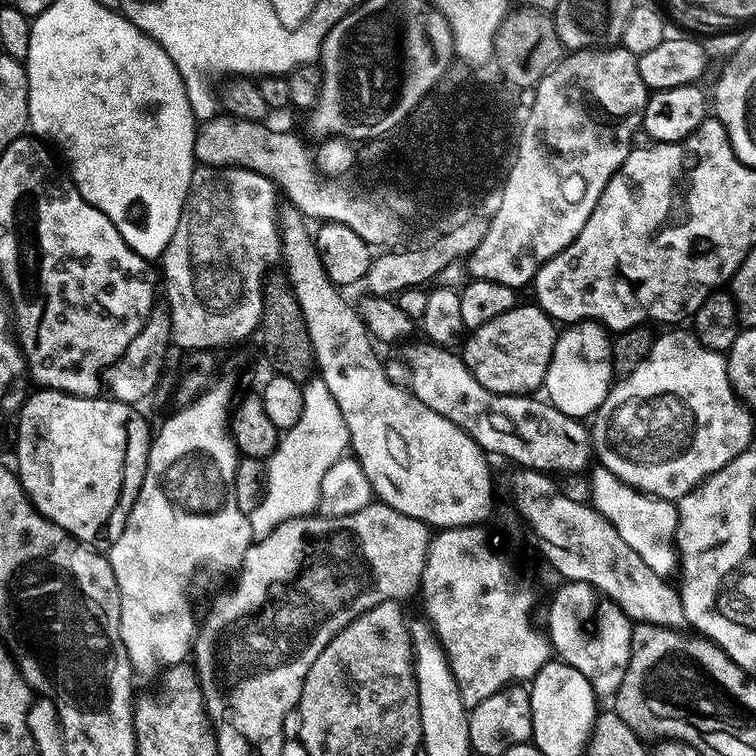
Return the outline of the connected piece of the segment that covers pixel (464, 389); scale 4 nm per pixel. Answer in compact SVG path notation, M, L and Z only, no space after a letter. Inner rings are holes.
M422 340L420 344L411 346L406 353L408 365L411 366L412 387L411 391L426 406L449 418L455 425L459 426L468 436L478 442L485 453L494 456L505 456L513 460L514 465L521 469L532 469L538 472L557 474L580 474L593 463L594 447L592 445L591 431L586 427L583 419L575 416L562 414L554 405L548 403L547 399L532 400L531 395L507 396L498 394L496 391L486 390L484 386L469 372L461 355L452 353L451 349L443 345L437 345Z

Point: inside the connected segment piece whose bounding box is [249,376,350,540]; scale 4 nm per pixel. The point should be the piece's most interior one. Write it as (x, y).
(294, 471)

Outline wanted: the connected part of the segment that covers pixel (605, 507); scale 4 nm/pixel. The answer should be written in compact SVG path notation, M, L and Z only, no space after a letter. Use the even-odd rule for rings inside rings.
M596 466L590 472L592 496L590 504L604 515L630 550L638 553L638 558L654 570L654 574L668 578L671 572L678 568L678 547L676 544L676 527L680 521L677 505L670 500L657 496L649 496L622 482L610 470ZM596 468L596 469L595 469ZM593 471L593 472L592 472Z

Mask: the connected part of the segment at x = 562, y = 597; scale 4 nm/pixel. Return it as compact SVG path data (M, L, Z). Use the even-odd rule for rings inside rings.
M577 580L561 585L552 600L546 627L546 635L552 641L555 655L570 666L582 670L597 697L615 697L630 662L633 621L613 600L600 595L592 585Z

